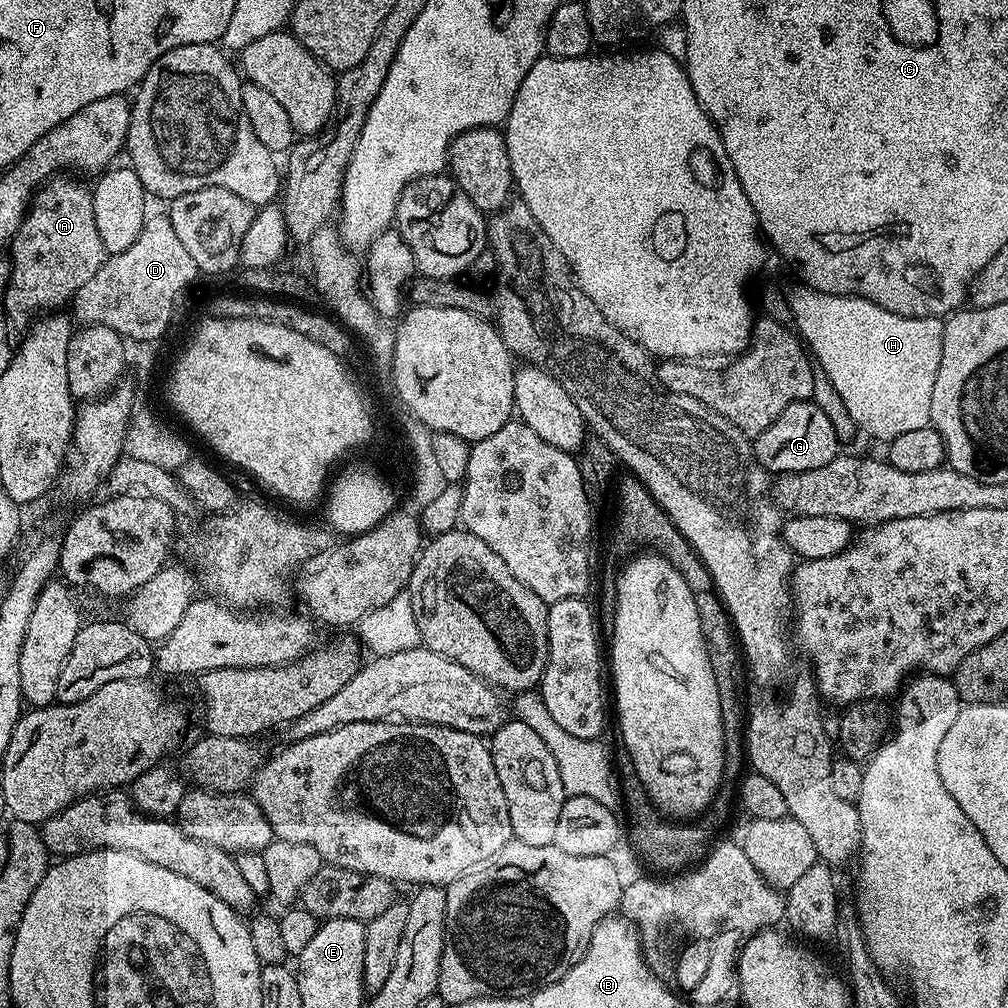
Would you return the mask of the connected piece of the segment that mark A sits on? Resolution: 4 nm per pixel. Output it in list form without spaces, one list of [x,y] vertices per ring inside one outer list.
[[[56,174],[36,190],[32,203],[28,205],[28,213],[24,216],[20,228],[10,241],[10,267],[8,269],[8,285],[2,293],[4,312],[9,325],[13,329],[24,330],[41,314],[52,314],[74,299],[76,292],[98,274],[103,266],[106,253],[104,243],[98,232],[98,222],[94,216],[92,188],[84,185],[83,179],[72,174]]]

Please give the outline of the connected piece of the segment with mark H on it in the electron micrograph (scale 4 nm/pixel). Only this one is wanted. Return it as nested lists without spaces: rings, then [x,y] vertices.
[[[807,286],[799,287],[786,296],[791,323],[801,341],[810,349],[822,376],[837,391],[857,429],[887,442],[909,430],[929,427],[930,394],[934,394],[934,378],[942,358],[944,320],[938,316],[914,318],[894,314],[861,296],[839,296]]]

